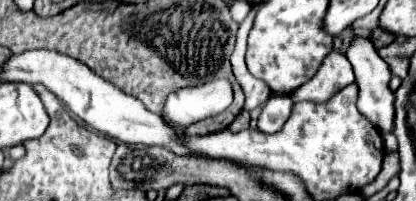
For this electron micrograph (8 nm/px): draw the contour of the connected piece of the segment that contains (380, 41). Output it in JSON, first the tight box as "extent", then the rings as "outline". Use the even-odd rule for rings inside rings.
{"extent":[370,30,394,50],"outline":[[[374,30],[372,32],[372,36],[370,36],[370,40],[372,40],[372,44],[374,44],[374,48],[378,50],[380,46],[386,46],[386,44],[390,44],[392,40],[394,40],[394,36],[388,36],[390,32],[382,32],[382,30]]]}

